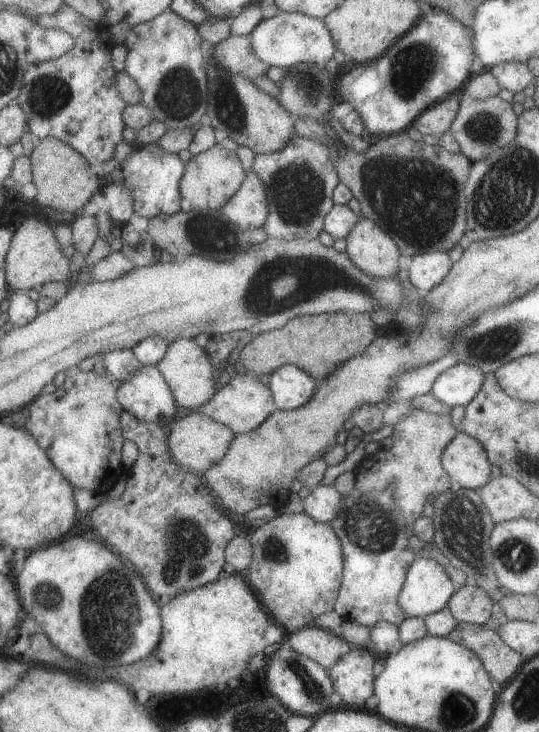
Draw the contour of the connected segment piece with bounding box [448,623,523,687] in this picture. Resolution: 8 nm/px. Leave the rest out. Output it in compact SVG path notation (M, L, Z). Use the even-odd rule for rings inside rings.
M460 623L448 638L477 654L500 687L513 680L523 664L523 658L488 625Z

